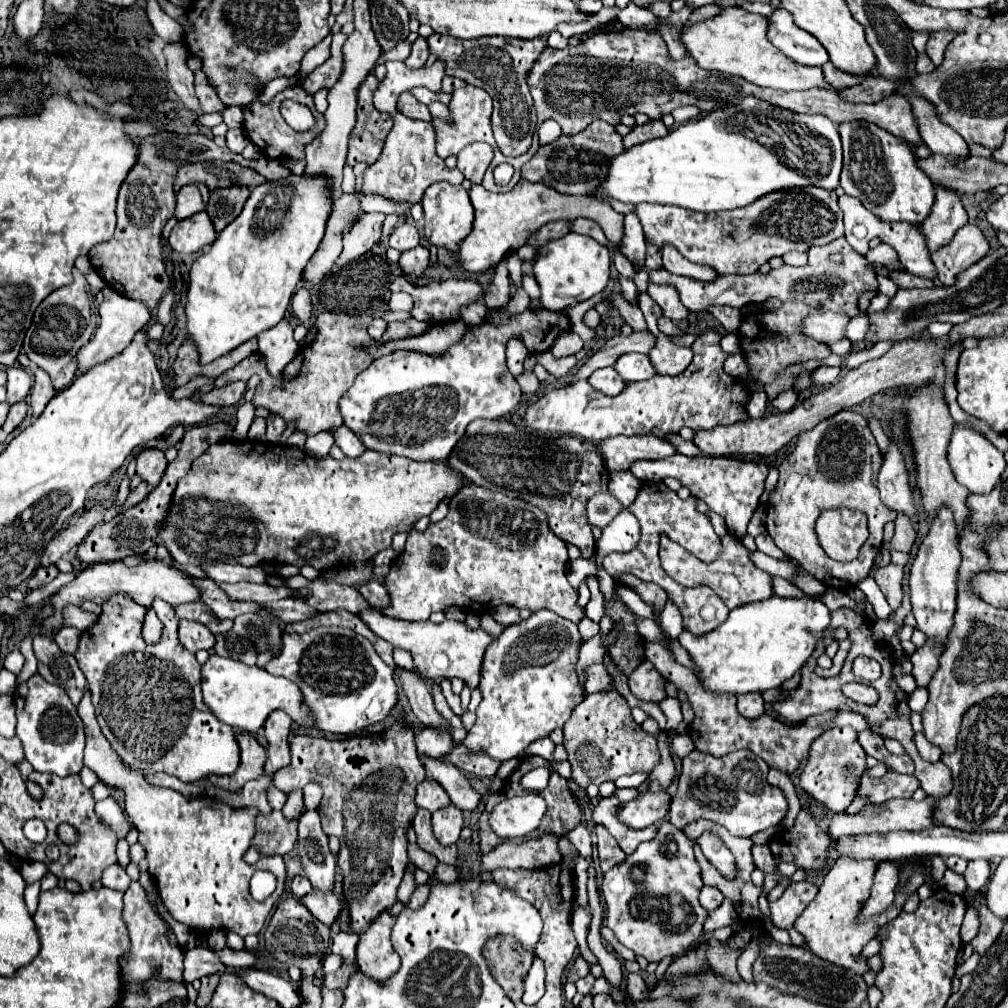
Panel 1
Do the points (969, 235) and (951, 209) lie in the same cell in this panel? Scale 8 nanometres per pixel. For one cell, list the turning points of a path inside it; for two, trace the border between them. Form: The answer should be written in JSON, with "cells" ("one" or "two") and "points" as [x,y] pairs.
{"cells":"two","points":[[930,252],[934,252],[941,248],[941,246],[948,244],[953,239],[953,236],[955,236],[955,232],[968,223]]}

